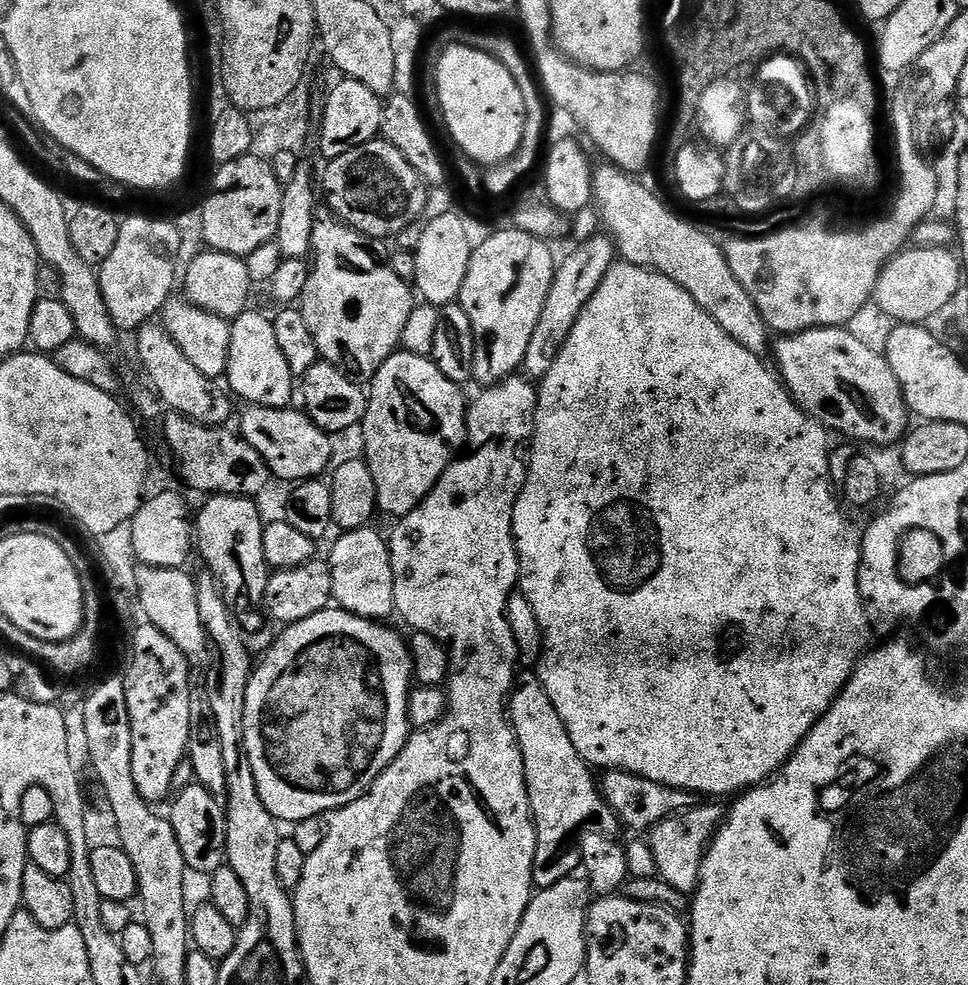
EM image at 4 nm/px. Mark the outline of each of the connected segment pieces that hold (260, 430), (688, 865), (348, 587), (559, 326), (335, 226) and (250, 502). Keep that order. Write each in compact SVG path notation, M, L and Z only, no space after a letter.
M249 404L240 416L239 435L243 436L266 462L273 477L279 480L314 480L323 477L333 467L332 440L329 433L323 432L307 412L295 407L267 408L261 404Z
M701 802L697 808L687 808L677 816L658 822L647 833L646 839L650 850L654 850L656 874L667 884L674 886L674 890L692 894L700 885L700 867L704 861L704 853L726 819L725 805L720 804L723 803Z
M365 526L353 528L340 534L336 545L332 548L332 599L347 612L353 612L367 620L387 621L388 615L396 612L394 602L394 570L392 569L392 551L388 548L388 540L375 532L375 527Z
M607 234L591 236L588 240L579 241L575 247L576 249L565 260L559 261L556 277L550 286L550 294L546 294L546 306L542 306L538 326L534 326L533 337L530 338L526 348L522 370L529 379L536 382L543 380L546 374L550 374L551 368L554 367L554 358L558 358L566 338L570 338L570 330L578 314L582 314L594 290L598 290L602 278L606 278L606 274L618 260L616 244Z
M335 218L317 219L314 226L314 238L312 239L312 250L310 253L310 267L308 277L306 278L306 290L302 290L298 301L298 307L302 318L306 318L306 326L310 326L310 334L314 334L314 342L320 351L320 360L330 363L336 368L340 368L345 372L351 380L357 382L371 382L378 374L378 370L382 366L382 362L386 362L386 358L390 358L393 352L400 348L400 339L402 338L402 329L406 327L407 320L410 319L410 310L414 307L414 288L409 281L398 278L398 274L394 274L390 263L390 248L387 248L383 239L367 236L358 230L349 228L347 224L343 224L341 220Z
M219 494L209 495L205 500L208 501L205 502L200 517L197 515L194 520L194 544L198 549L198 556L200 552L208 567L205 569L220 585L220 593L224 596L233 620L240 626L244 643L252 650L267 650L271 648L274 639L274 624L262 611L270 569L262 550L265 521L260 520L260 512L256 509L257 501L247 496Z

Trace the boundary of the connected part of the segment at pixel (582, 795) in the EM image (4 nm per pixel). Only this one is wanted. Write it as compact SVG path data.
M538 678L532 680L522 679L515 685L514 691L506 704L509 720L512 721L512 729L520 743L522 750L522 762L526 774L526 790L530 798L530 810L532 822L536 825L536 853L534 854L534 866L532 867L532 882L537 889L549 888L558 882L569 879L572 864L568 861L567 840L577 835L581 830L595 822L603 831L612 834L618 828L618 821L610 806L600 793L600 785L593 769L584 761L582 754L574 750L574 742L566 734L566 726L562 718L558 718L558 710L554 710L554 702L550 702L550 694L542 686Z

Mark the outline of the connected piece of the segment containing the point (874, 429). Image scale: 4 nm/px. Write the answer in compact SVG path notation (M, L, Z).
M847 327L808 328L777 340L774 352L776 348L778 375L809 416L818 417L833 433L841 432L841 437L861 440L867 446L896 446L903 441L910 428L910 411L884 354L859 340Z

